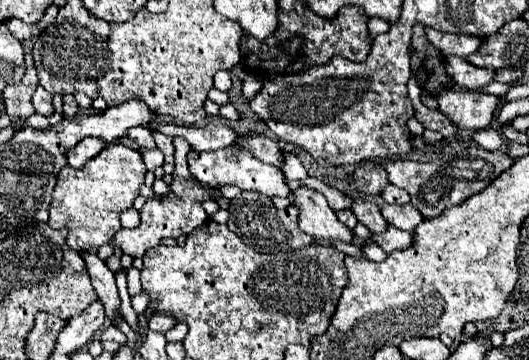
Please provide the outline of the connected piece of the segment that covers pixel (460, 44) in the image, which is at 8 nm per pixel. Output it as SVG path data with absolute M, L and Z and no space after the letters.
M426 28L426 38L428 42L440 50L444 56L460 56L460 58L466 58L470 54L474 54L482 40L476 38L476 36L466 36L466 34L446 34L446 32L438 32L434 28Z

